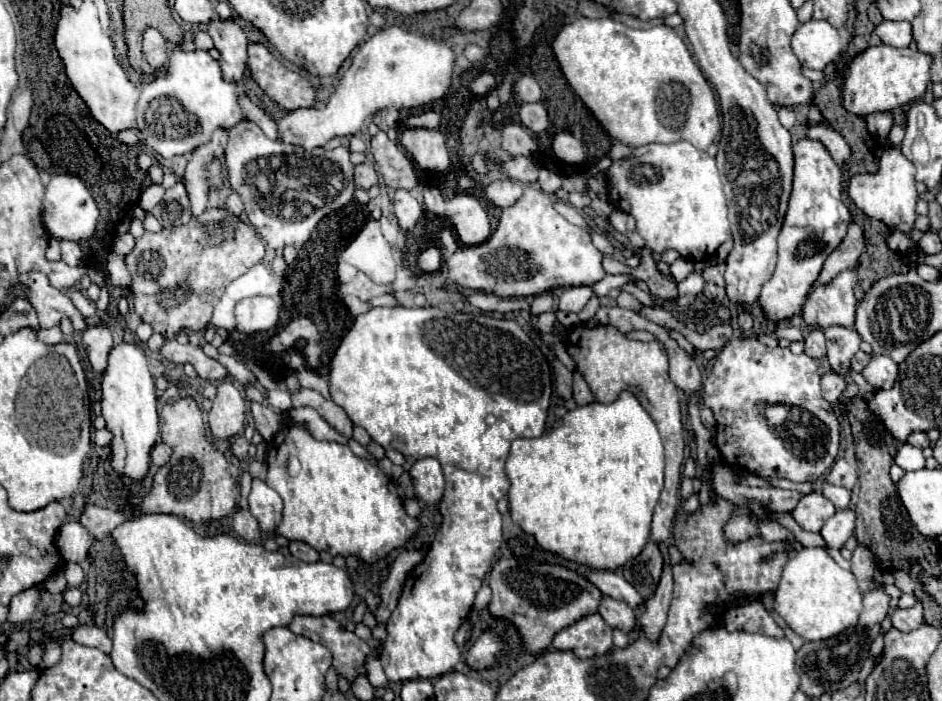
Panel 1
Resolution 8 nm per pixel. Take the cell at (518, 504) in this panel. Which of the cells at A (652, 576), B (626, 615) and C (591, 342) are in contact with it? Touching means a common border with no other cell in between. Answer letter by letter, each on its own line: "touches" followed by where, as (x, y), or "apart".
A: touches (637, 554)
B: apart
C: touches (662, 444)

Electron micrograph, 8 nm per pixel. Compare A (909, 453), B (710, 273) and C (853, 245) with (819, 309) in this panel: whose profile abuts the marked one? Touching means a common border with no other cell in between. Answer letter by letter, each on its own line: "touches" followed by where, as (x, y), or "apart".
A: apart
B: apart
C: touches (833, 278)

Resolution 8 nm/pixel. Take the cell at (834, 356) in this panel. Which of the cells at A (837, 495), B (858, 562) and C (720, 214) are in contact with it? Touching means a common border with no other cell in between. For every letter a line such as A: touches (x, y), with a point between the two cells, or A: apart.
A: apart
B: apart
C: apart

